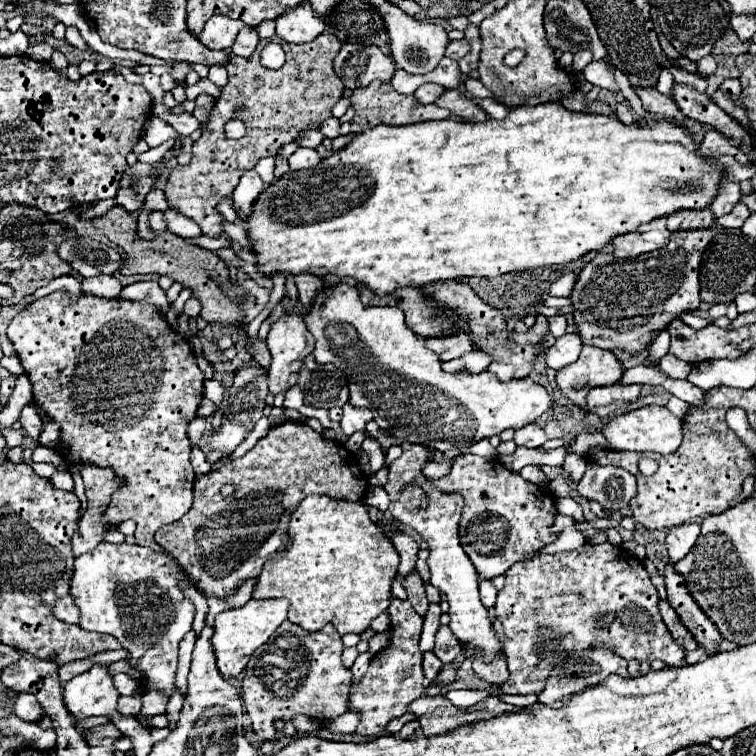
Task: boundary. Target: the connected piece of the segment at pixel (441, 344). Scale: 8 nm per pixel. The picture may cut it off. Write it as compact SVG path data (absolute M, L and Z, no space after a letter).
M458 333L452 337L430 337L426 339L426 347L432 347L432 351L442 359L442 361L450 361L460 357L462 353L468 353L474 349L472 341L468 339L466 333Z

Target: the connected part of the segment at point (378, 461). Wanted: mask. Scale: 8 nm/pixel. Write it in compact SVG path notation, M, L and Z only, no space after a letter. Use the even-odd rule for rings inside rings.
M366 437L364 443L362 443L362 449L368 451L368 457L370 457L370 463L368 463L370 475L378 473L378 469L384 465L384 451L382 451L380 443L376 439L372 439L372 437Z

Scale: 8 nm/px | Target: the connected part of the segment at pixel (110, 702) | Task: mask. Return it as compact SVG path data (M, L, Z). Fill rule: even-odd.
M106 665L92 667L64 685L64 705L76 721L86 717L108 717L112 723L118 723L122 719L118 713L118 697Z

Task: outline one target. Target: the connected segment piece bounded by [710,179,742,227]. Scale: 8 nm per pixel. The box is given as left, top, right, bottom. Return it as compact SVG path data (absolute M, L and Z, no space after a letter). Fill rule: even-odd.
M728 179L726 185L722 185L722 189L720 189L718 197L714 199L714 203L710 205L710 209L712 209L712 213L714 213L714 223L712 223L712 225L716 227L716 219L718 219L720 215L726 215L728 211L732 211L732 207L734 207L740 199L742 199L740 185Z

